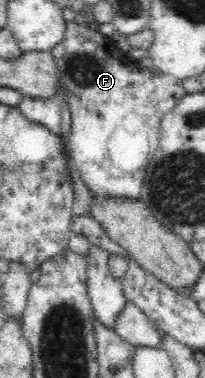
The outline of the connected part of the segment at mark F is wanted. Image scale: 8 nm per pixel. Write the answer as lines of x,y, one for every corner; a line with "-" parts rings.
68,21
62,42
52,47
49,53
58,77
55,94
60,100
67,102
70,111
71,158
74,158
86,187
99,198
110,195
123,196
130,200
140,199
145,168
158,150
162,117
185,95
184,89
177,81
141,67
133,55
116,50
107,35
90,25

